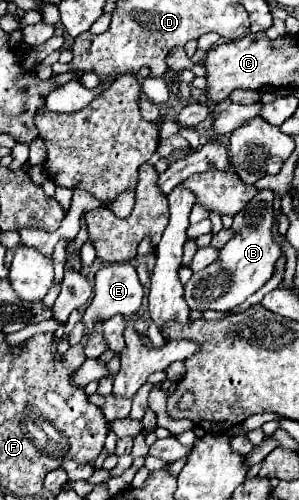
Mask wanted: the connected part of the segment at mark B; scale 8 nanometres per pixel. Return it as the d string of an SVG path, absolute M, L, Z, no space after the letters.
M260 190L252 204L234 216L232 228L236 234L220 250L218 260L200 272L194 272L192 278L184 284L184 300L192 310L228 312L230 308L240 306L272 278L274 264L282 254L280 246L274 244L272 238L272 204L274 194L270 190Z

